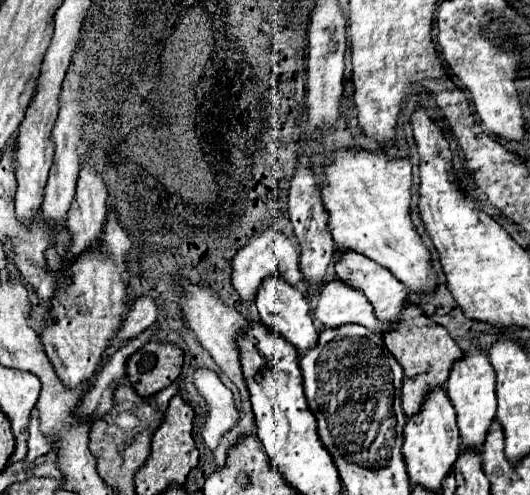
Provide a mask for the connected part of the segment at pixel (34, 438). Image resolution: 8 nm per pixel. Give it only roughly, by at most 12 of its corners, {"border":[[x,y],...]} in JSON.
{"border":[[36,410],[30,416],[30,438],[24,462],[44,456],[52,444],[40,432]]}

